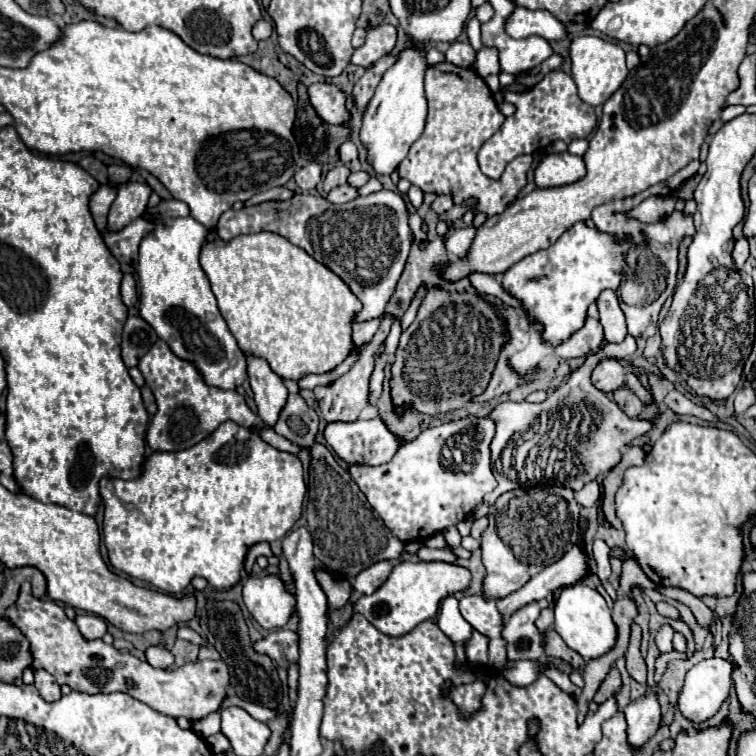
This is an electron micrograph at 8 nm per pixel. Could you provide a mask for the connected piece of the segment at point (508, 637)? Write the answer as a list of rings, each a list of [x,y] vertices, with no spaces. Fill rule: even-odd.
[[[536,601],[530,605],[524,605],[524,609],[518,609],[504,625],[504,641],[506,641],[506,657],[508,661],[516,659],[540,659],[542,649],[542,637],[536,629],[536,617],[546,607],[546,601]]]

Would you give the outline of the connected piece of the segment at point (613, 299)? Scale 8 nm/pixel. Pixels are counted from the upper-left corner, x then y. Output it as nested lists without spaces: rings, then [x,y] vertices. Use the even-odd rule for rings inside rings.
[[[606,289],[598,297],[598,309],[600,309],[600,323],[604,327],[604,335],[608,343],[620,343],[626,337],[626,321],[624,313],[618,305],[618,297],[614,291]]]

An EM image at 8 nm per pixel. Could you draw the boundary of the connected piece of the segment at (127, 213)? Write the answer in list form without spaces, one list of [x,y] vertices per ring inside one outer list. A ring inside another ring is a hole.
[[[128,181],[118,187],[118,195],[108,213],[108,231],[120,231],[134,219],[142,217],[152,189],[146,183]]]

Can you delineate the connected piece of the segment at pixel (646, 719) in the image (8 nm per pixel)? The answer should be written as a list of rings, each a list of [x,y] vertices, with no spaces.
[[[650,691],[644,693],[640,699],[630,701],[630,705],[624,709],[626,723],[628,723],[628,741],[634,747],[642,747],[660,727],[660,701],[658,693]]]

